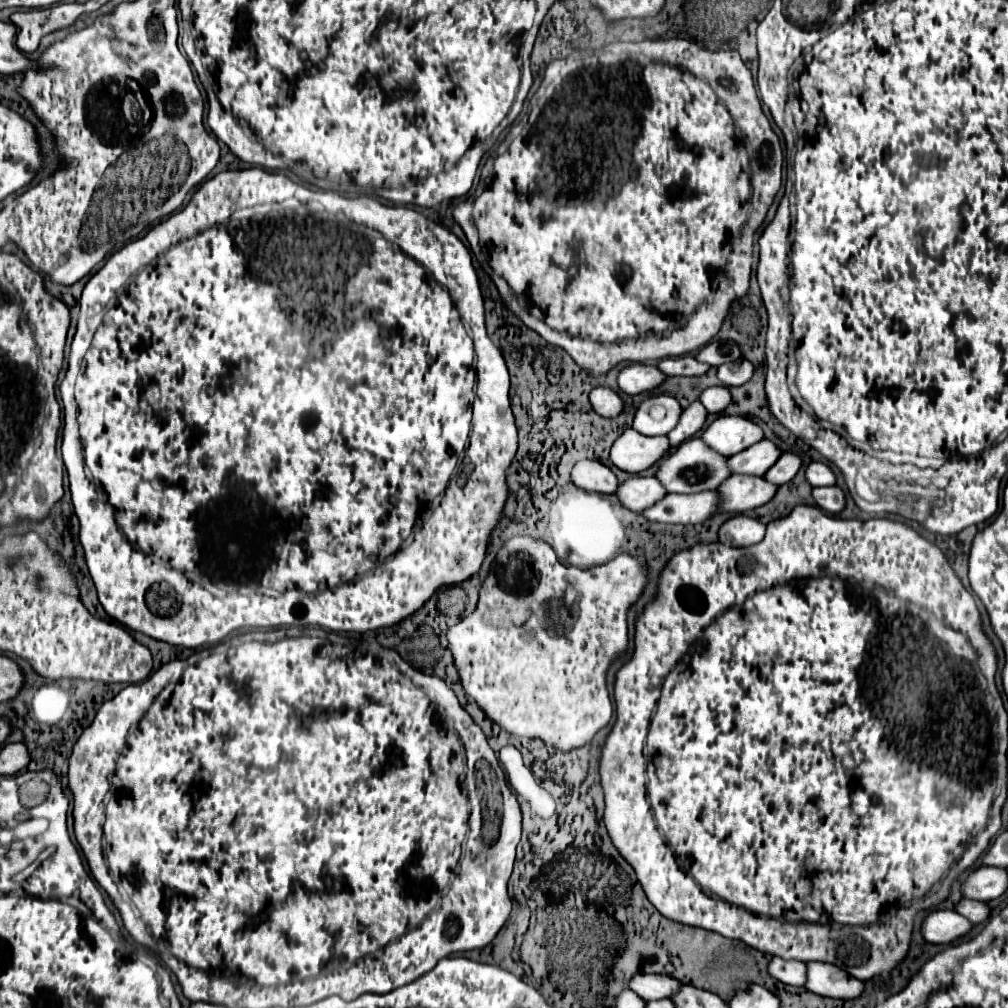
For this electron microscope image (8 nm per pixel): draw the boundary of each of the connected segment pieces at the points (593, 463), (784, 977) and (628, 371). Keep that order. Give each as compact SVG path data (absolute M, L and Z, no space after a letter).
M580 460L572 470L572 480L576 486L600 494L616 494L620 486L616 474L598 460Z
M772 958L768 972L776 980L780 980L782 984L790 984L790 986L804 986L806 984L806 964L804 962Z
M632 364L620 372L618 386L626 394L642 394L654 390L666 378L668 376L662 370L658 370L654 364Z

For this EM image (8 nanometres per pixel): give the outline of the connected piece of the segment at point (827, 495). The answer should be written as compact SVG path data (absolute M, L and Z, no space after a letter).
M838 486L814 488L812 496L814 496L816 504L818 504L822 510L830 512L830 514L838 514L838 512L842 512L844 506L846 506L846 492L844 492L842 488L838 488Z

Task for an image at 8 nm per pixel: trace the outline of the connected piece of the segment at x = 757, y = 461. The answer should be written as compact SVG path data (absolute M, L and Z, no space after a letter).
M760 440L744 452L730 456L730 464L734 472L764 476L780 458L782 450L772 440Z

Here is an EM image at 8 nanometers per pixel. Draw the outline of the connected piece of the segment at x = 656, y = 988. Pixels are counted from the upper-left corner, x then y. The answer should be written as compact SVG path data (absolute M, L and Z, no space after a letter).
M638 974L630 980L630 990L640 994L644 1000L672 998L680 990L682 982L666 974Z

